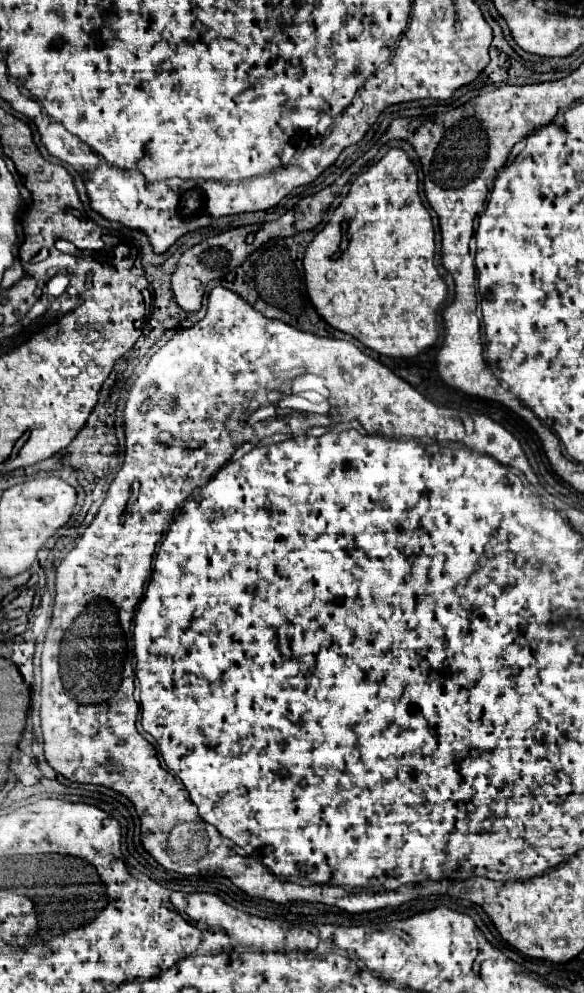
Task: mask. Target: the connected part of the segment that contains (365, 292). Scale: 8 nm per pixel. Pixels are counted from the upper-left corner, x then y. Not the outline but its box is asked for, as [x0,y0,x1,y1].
[303,148,448,358]

